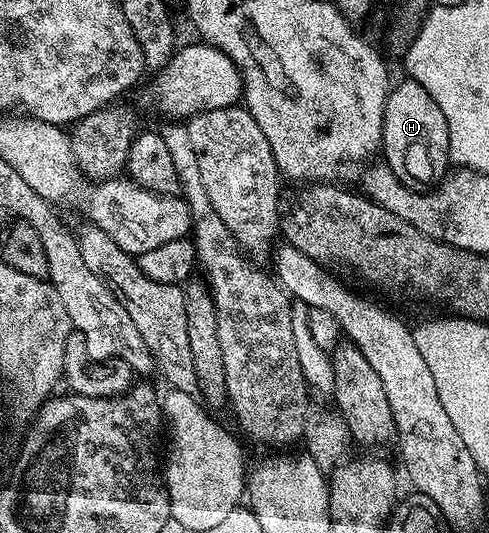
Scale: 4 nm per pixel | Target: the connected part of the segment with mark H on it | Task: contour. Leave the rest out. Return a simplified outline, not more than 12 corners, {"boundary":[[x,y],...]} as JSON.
{"boundary":[[417,81],[390,88],[384,164],[410,187],[450,168],[447,119]]}

